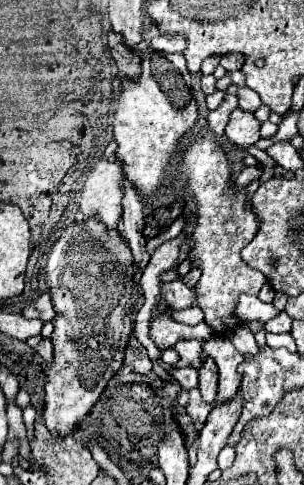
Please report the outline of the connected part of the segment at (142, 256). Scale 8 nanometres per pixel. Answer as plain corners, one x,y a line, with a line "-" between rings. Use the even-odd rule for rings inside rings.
123,181
121,187
123,187
123,215
121,215
121,221
123,221
123,237
129,243
131,251
133,251
135,265
137,265
135,279
139,281
143,269
149,263
149,253
145,251
145,243
147,241
143,237
143,217
145,217
145,213
143,213
141,197
139,197
137,189
133,187
133,183

